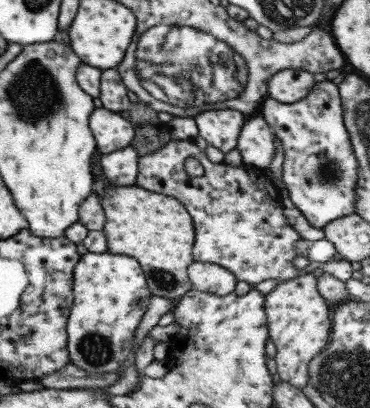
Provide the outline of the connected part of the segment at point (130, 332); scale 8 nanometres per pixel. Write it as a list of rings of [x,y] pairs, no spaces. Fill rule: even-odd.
[[[113,252],[91,253],[80,256],[73,270],[74,302],[67,321],[68,352],[70,363],[78,365],[85,372],[109,374],[118,370],[134,353],[134,339],[139,323],[148,310],[152,293],[145,283],[145,275],[139,263],[127,255],[113,255]]]

